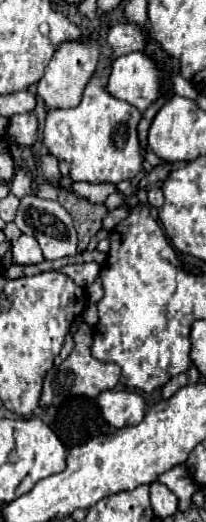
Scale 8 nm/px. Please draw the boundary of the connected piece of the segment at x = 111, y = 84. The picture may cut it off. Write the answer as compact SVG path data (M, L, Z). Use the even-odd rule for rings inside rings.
M135 51L111 61L105 89L113 97L135 105L139 111L145 111L161 95L159 83L163 77L167 77L167 73L157 69L149 55Z

